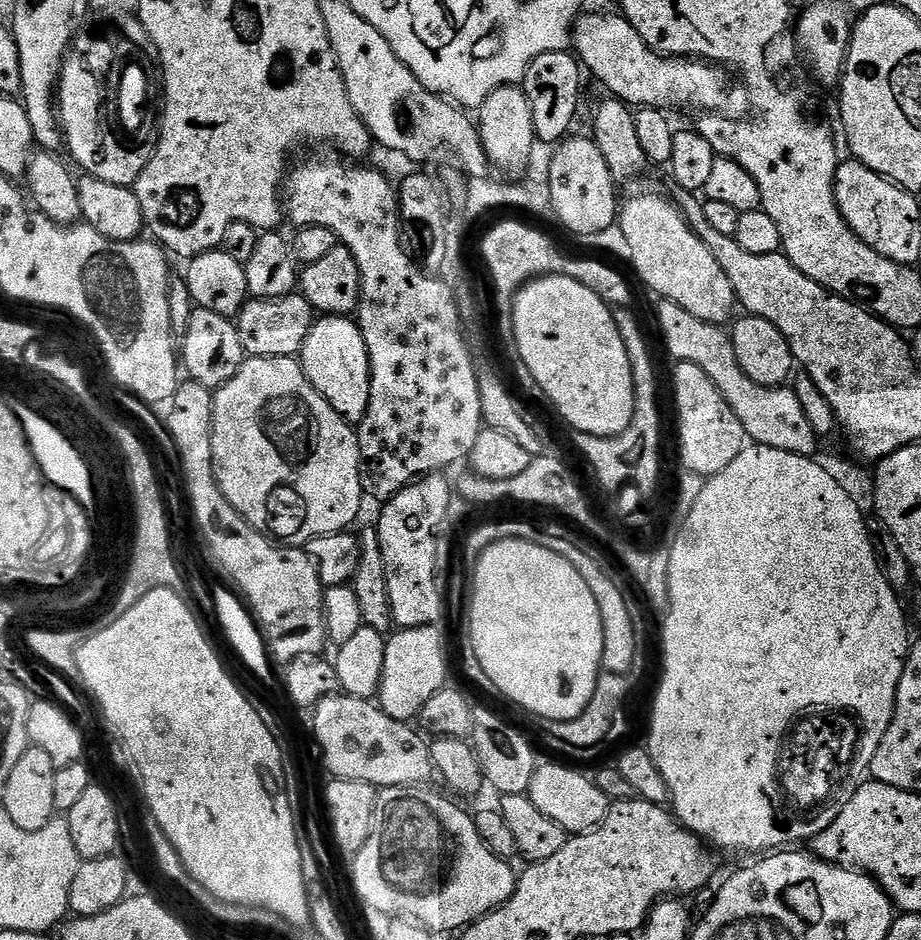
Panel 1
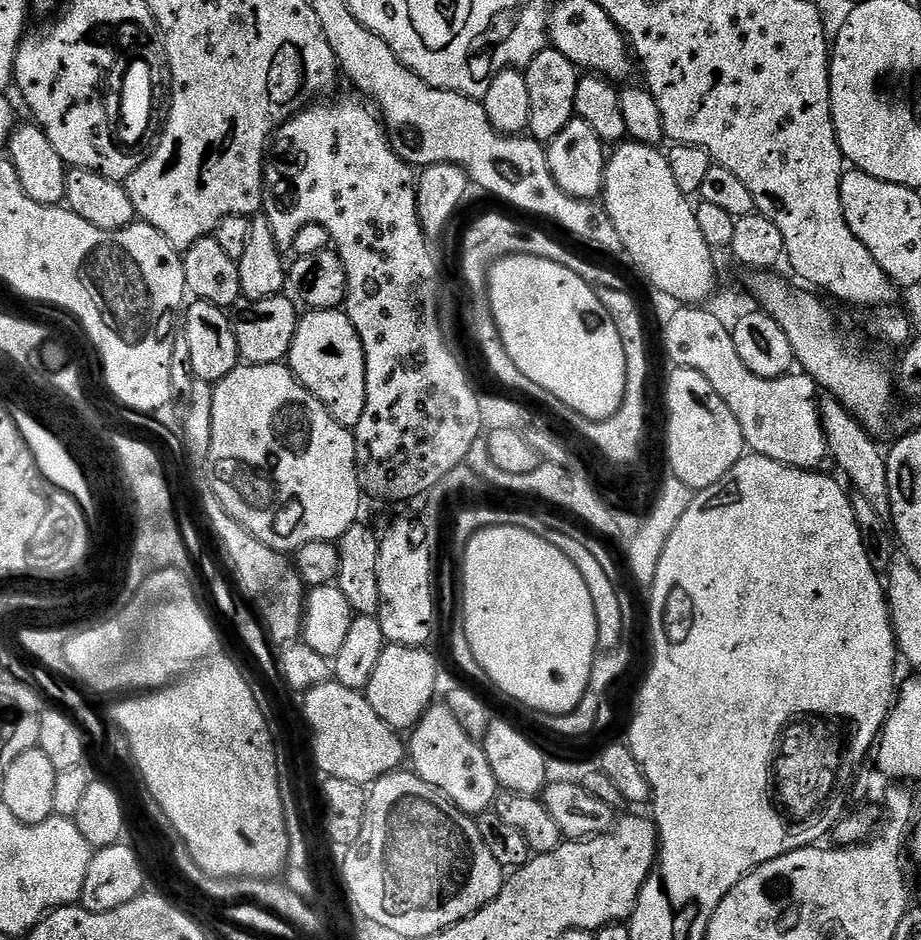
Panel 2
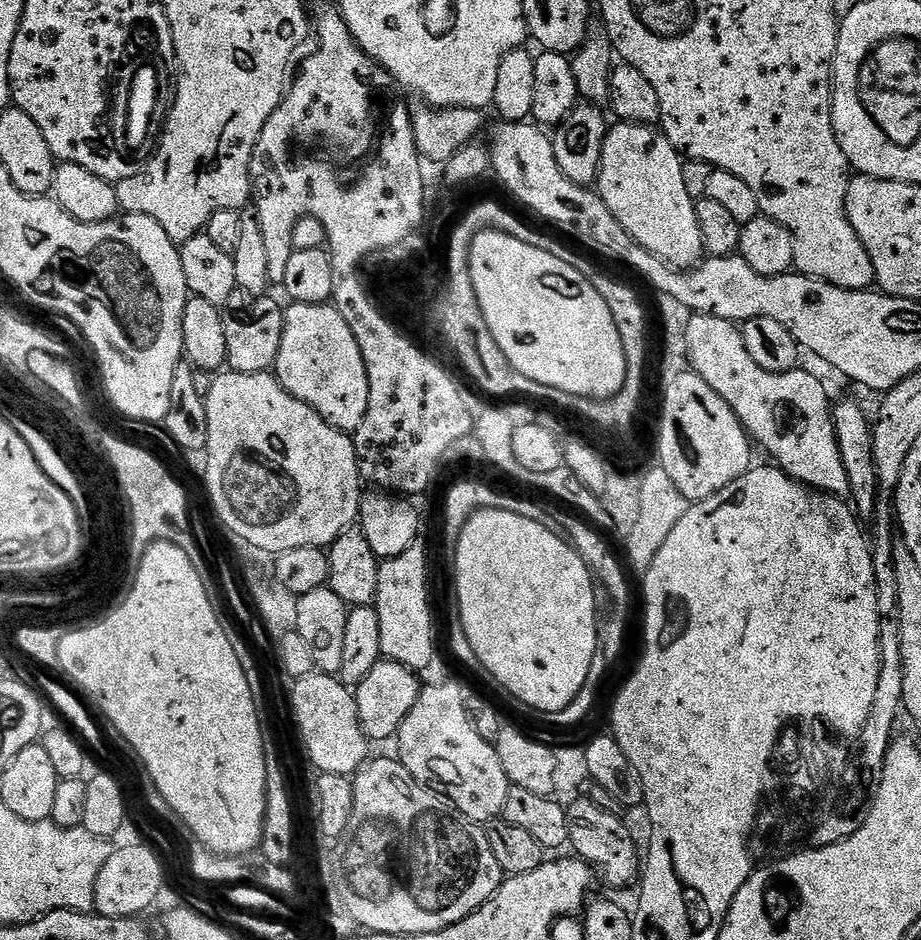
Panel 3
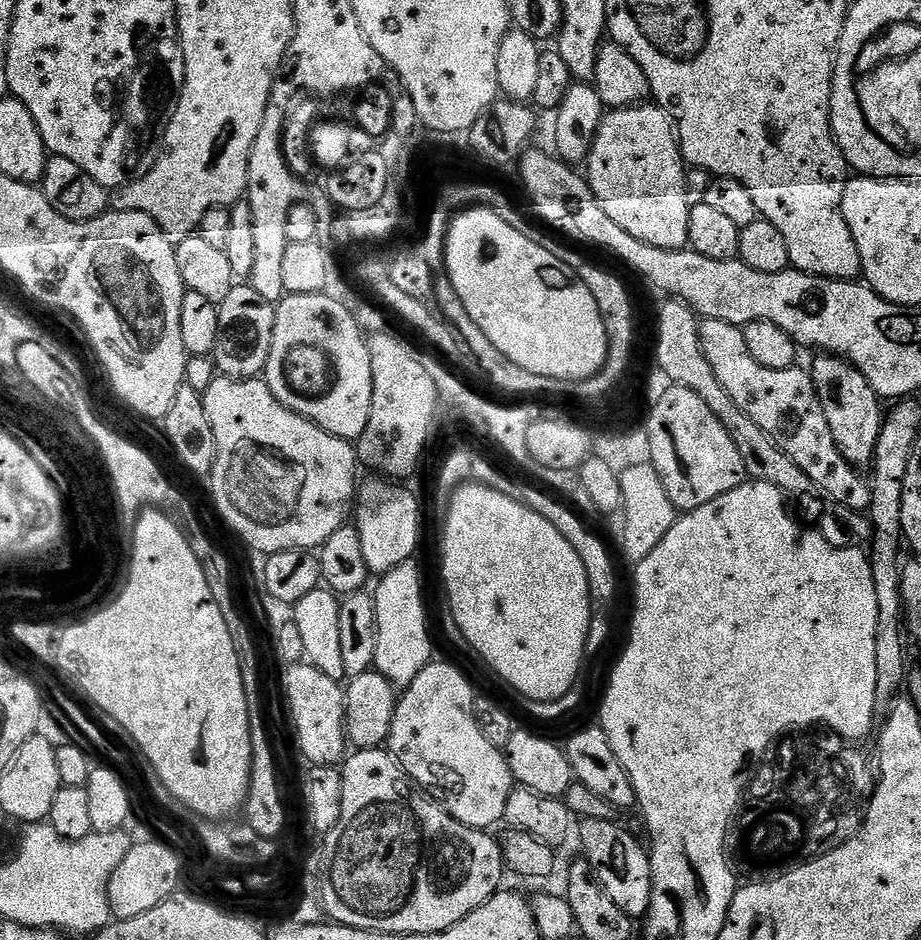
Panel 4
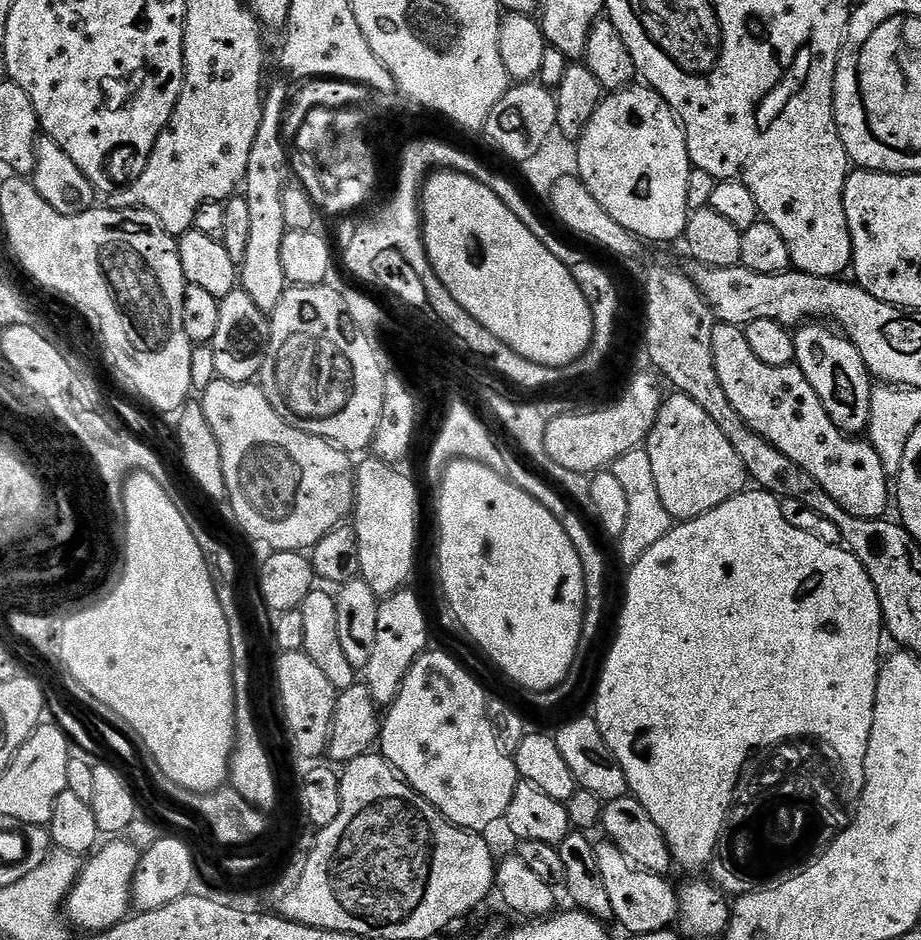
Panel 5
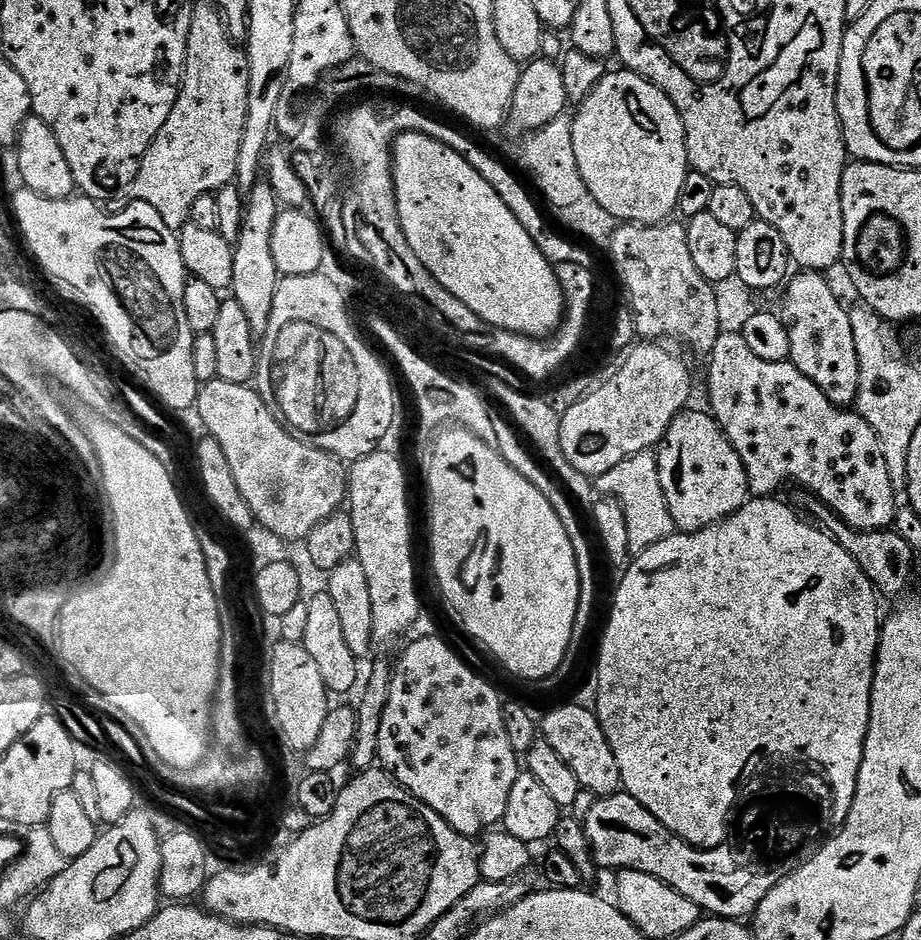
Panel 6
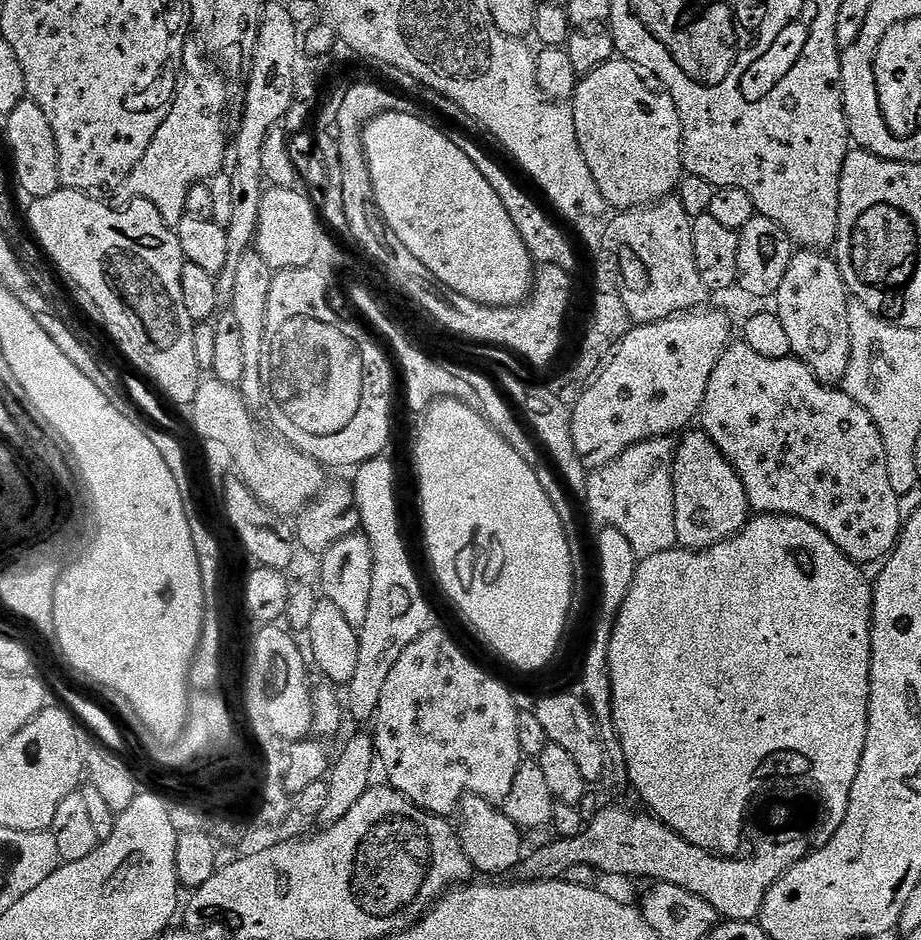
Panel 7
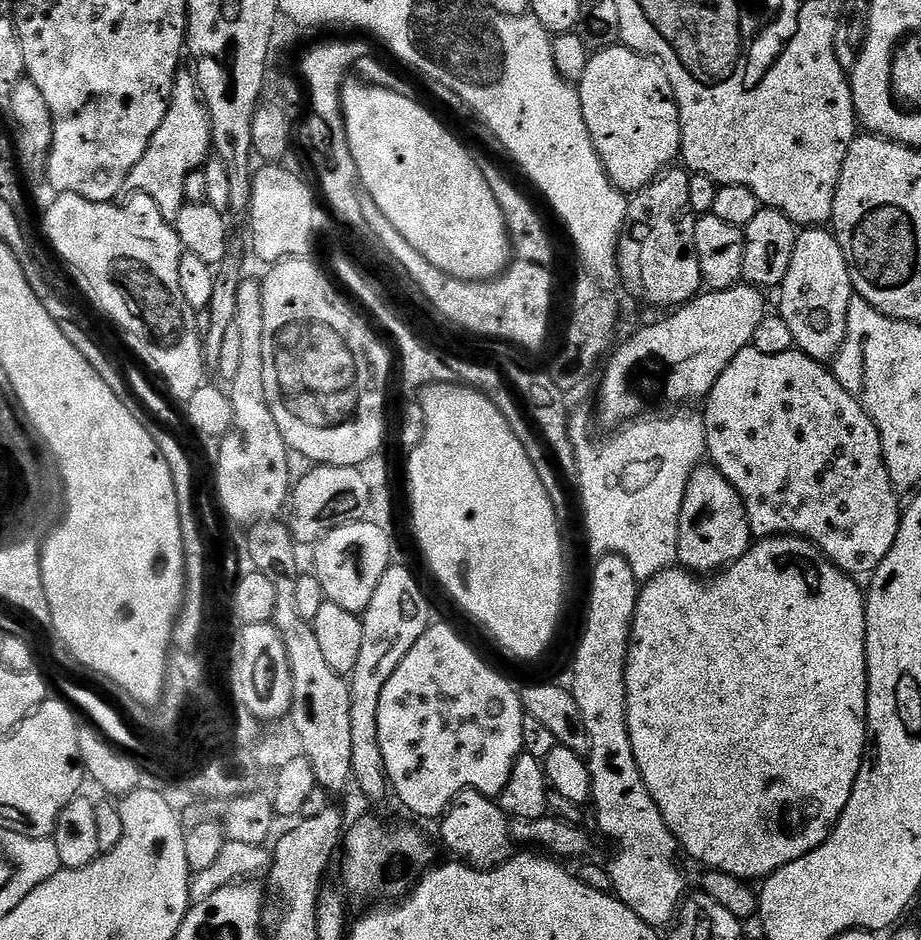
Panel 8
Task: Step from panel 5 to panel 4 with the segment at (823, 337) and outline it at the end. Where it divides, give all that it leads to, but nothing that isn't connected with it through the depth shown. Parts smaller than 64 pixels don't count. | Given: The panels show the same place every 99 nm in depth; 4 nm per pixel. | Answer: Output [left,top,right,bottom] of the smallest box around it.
[810,354,885,466]

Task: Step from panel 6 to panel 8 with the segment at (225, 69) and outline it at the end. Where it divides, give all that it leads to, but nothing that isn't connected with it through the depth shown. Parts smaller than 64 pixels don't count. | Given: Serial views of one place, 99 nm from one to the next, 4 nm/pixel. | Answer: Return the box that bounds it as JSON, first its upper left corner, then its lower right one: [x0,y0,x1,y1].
[127,70,212,225]

